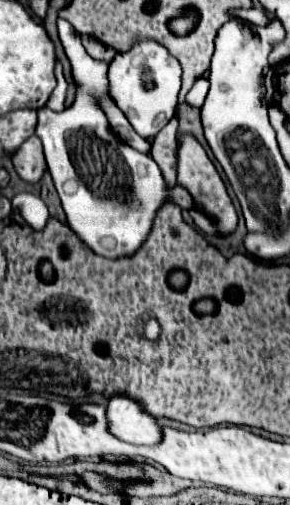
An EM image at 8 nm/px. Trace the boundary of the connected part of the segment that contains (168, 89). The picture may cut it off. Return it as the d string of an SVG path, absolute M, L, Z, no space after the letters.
M138 37L126 53L116 53L108 67L108 93L124 111L126 119L138 135L154 139L154 135L174 117L180 93L180 63L168 55L168 49L154 39Z

